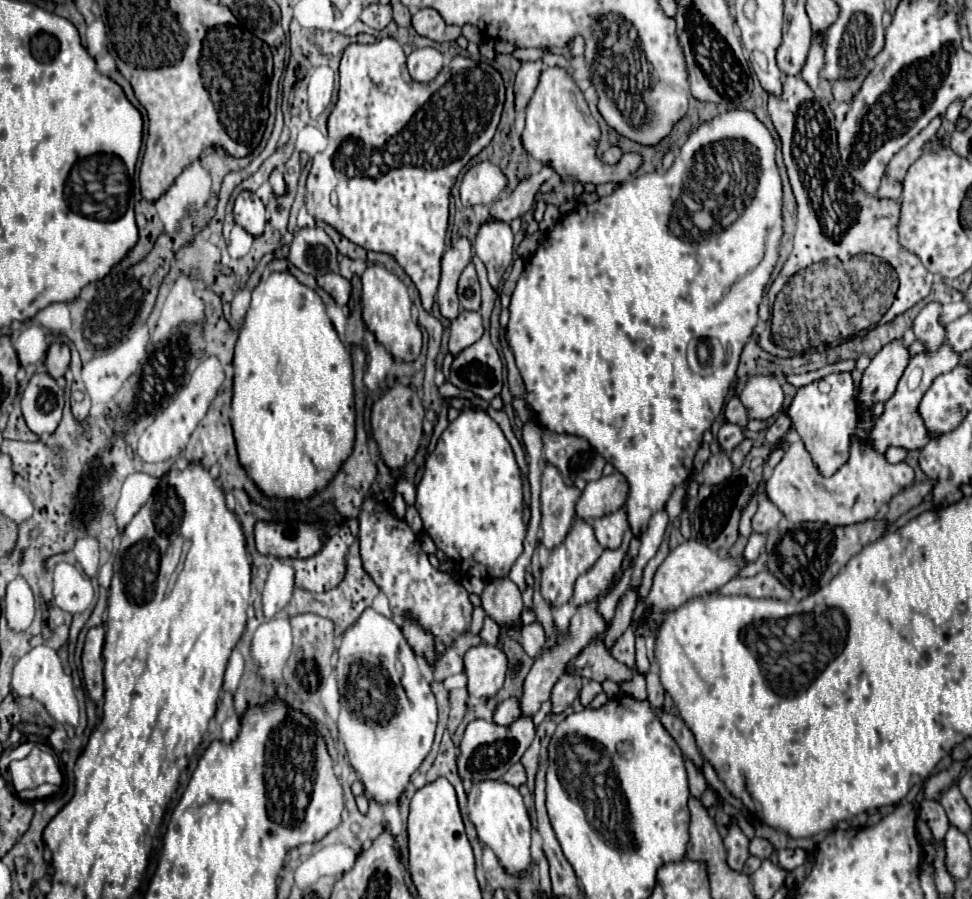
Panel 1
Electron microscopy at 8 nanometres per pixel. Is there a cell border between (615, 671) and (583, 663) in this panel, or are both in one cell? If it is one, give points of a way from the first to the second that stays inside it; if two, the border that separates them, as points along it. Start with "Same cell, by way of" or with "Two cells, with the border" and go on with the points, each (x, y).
Same cell, by way of (599, 658)

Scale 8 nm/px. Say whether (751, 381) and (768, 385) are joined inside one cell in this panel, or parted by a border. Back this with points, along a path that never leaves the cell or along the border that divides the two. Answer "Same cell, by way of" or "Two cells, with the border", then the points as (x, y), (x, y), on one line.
Same cell, by way of (760, 383)

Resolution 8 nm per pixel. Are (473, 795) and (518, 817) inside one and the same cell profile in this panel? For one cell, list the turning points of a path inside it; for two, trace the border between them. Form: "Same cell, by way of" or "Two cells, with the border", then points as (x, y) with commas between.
Same cell, by way of (472, 807), (517, 814)

